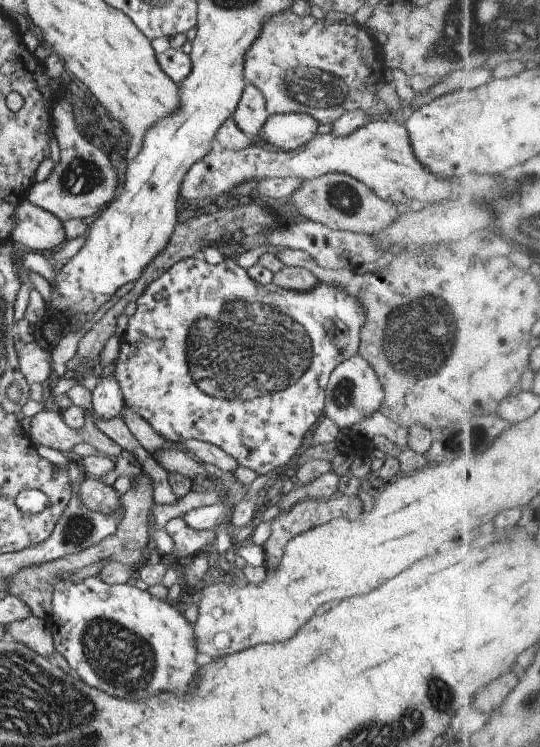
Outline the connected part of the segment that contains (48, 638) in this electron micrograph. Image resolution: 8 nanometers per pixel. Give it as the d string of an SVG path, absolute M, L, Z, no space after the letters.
M32 614L28 618L4 626L6 627L7 634L14 641L29 646L30 650L33 650L40 656L53 659L52 656L55 651L53 636L45 625L44 620Z

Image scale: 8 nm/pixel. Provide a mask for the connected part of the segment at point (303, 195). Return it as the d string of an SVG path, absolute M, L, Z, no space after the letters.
M328 173L315 179L305 179L288 202L292 202L308 220L355 233L377 235L398 218L396 205L380 198L366 184L344 173Z

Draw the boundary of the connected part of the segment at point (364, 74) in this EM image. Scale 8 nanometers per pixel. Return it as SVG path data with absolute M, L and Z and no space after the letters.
M288 10L281 15L273 16L268 23L265 23L261 28L261 34L254 41L254 44L246 51L246 56L244 59L244 76L248 83L254 84L258 90L265 96L267 111L270 115L275 115L278 113L306 113L311 117L317 119L318 124L333 124L335 120L338 120L345 112L359 110L359 112L368 110L370 120L378 120L380 118L389 120L391 117L387 118L387 106L381 103L375 95L376 86L382 80L384 76L383 64L378 62L378 50L376 50L376 44L374 44L374 36L370 36L371 30L368 30L366 26L360 27L358 24L326 24L324 18L316 12L311 15L299 16L292 11Z

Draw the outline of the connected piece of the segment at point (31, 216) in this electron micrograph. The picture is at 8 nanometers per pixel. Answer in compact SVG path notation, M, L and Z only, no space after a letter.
M26 200L17 208L17 225L12 231L12 243L30 250L52 250L67 240L63 222L43 208Z

